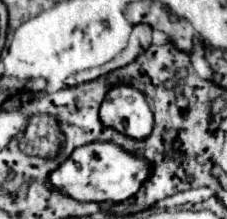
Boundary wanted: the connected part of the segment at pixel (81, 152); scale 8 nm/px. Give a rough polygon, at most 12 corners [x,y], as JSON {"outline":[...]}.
{"outline":[[112,141],[74,149],[50,183],[76,201],[122,203],[150,165]]}

